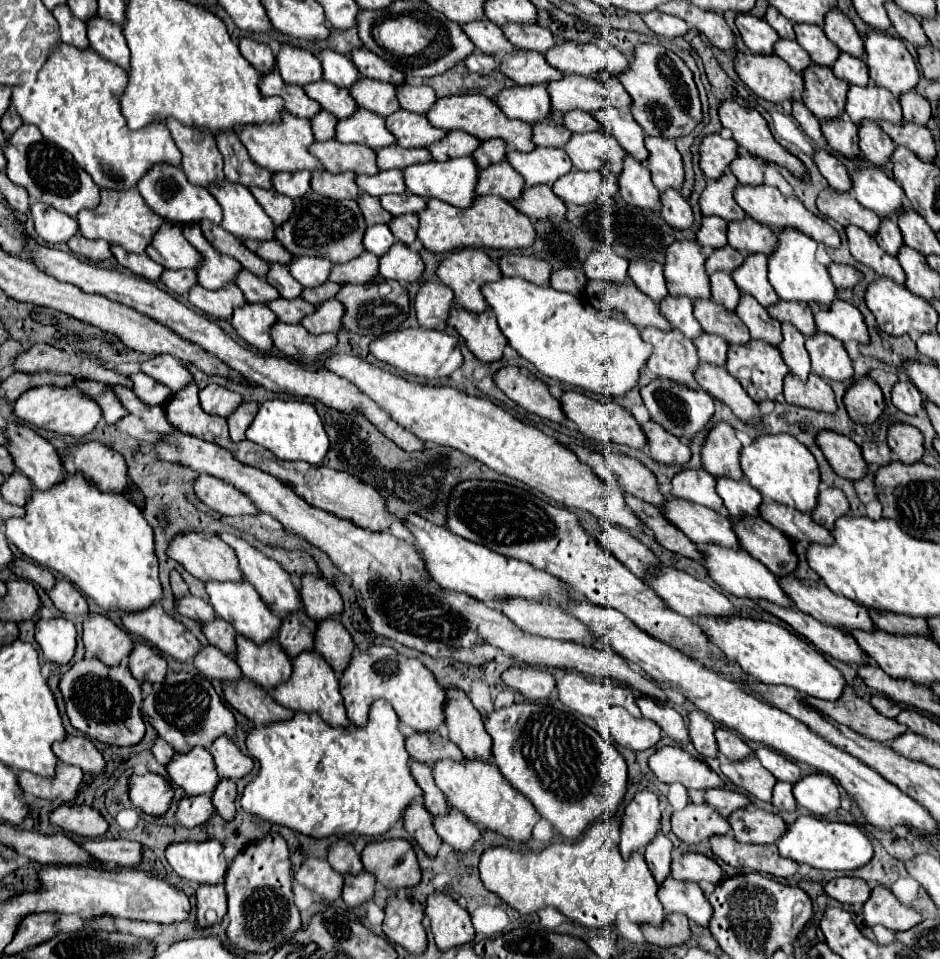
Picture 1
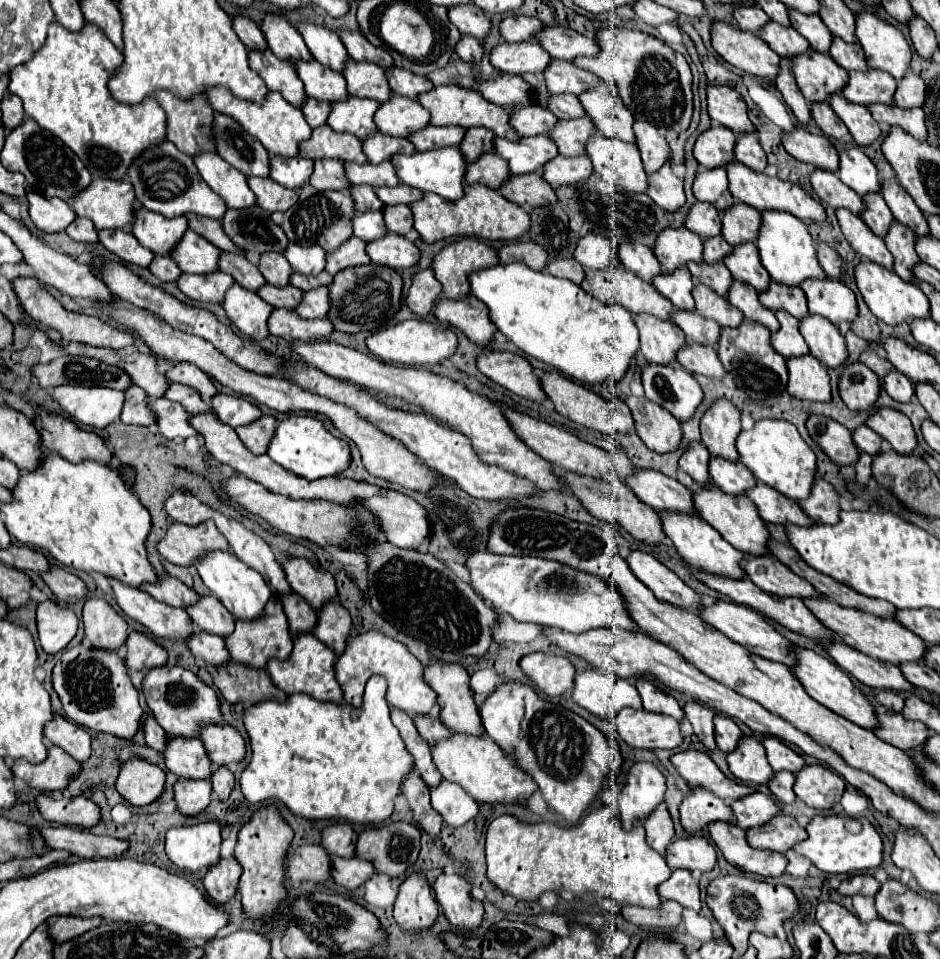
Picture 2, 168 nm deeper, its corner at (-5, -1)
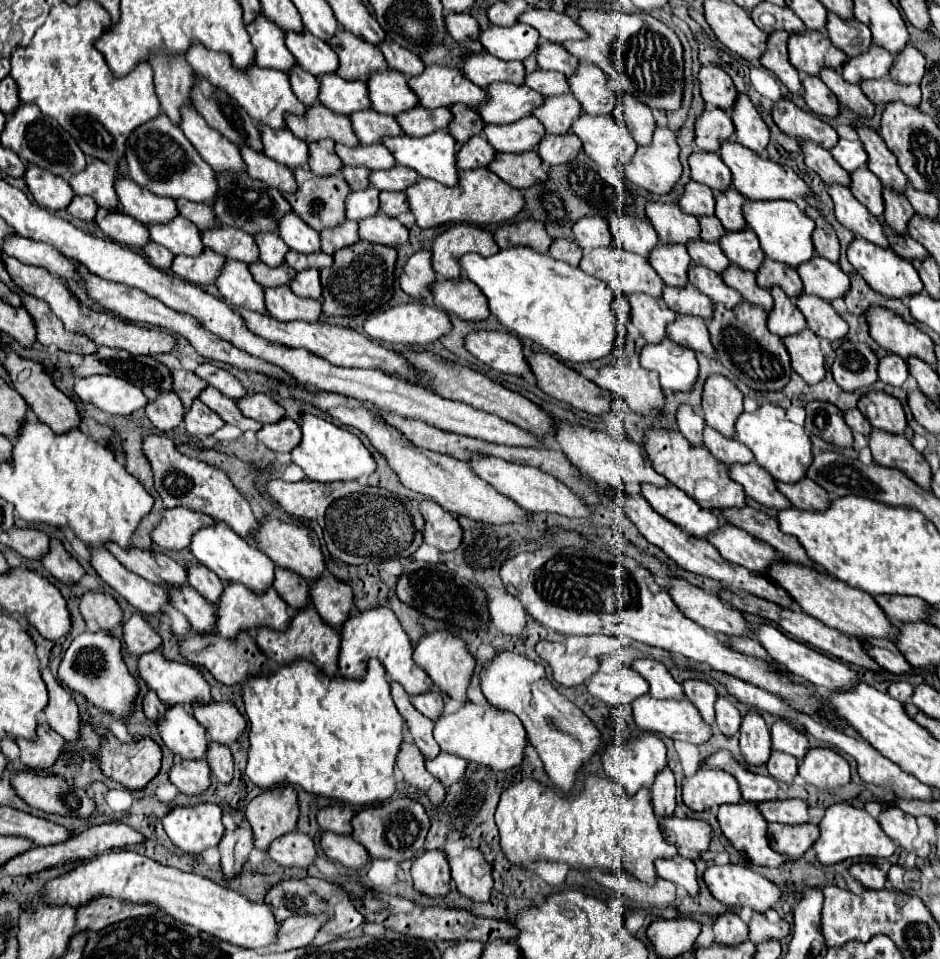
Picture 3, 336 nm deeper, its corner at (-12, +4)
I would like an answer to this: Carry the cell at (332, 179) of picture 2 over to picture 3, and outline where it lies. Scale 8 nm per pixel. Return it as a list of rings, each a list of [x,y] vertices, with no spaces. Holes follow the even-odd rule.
[[[320,140],[308,146],[310,148],[310,162],[308,168],[316,176],[332,176],[342,172],[342,160],[334,152],[334,142],[332,140]]]

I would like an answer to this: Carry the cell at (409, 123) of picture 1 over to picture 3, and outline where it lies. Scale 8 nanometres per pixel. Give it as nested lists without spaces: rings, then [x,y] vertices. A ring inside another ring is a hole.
[[[396,70],[372,74],[368,80],[368,96],[372,108],[388,116],[398,116],[398,112],[418,106],[418,96],[408,86],[406,76]]]

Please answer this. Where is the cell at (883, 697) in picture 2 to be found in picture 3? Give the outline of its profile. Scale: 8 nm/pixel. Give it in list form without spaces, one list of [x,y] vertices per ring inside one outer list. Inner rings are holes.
[[[894,682],[894,684],[890,684],[890,688],[888,688],[888,694],[890,694],[894,700],[898,700],[898,702],[908,702],[910,696],[912,696],[912,692],[914,692],[914,688],[912,688],[908,682]]]

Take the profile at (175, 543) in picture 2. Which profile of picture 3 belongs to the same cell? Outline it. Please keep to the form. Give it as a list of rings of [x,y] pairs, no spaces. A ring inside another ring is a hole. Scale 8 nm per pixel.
[[[188,508],[166,510],[162,522],[152,530],[152,540],[164,550],[186,550],[190,548],[192,536],[206,526],[216,524],[214,518]]]

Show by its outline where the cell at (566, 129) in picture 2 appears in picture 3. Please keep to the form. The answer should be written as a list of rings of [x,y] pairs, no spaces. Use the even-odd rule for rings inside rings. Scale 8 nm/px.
[[[568,94],[546,98],[544,104],[534,110],[534,116],[544,124],[548,134],[562,136],[572,132],[572,124],[576,122],[576,116],[580,116],[580,110],[580,102]]]

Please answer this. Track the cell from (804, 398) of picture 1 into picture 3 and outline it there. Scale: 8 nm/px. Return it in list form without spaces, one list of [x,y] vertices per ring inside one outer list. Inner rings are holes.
[[[804,330],[800,336],[788,336],[784,340],[788,354],[792,358],[792,368],[800,374],[806,384],[818,384],[826,376],[824,356],[820,352],[820,340],[814,332]]]

